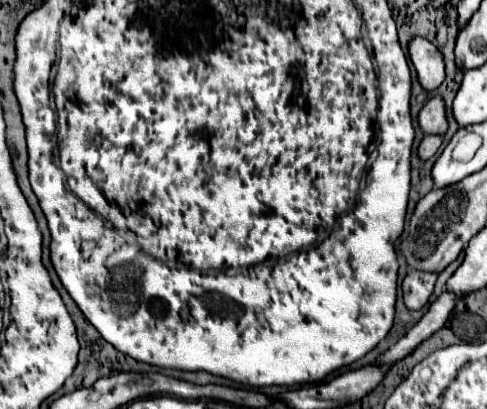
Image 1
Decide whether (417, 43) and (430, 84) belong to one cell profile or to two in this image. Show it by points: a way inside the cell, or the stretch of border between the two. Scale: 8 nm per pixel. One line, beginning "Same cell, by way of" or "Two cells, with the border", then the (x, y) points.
Same cell, by way of (424, 64)

